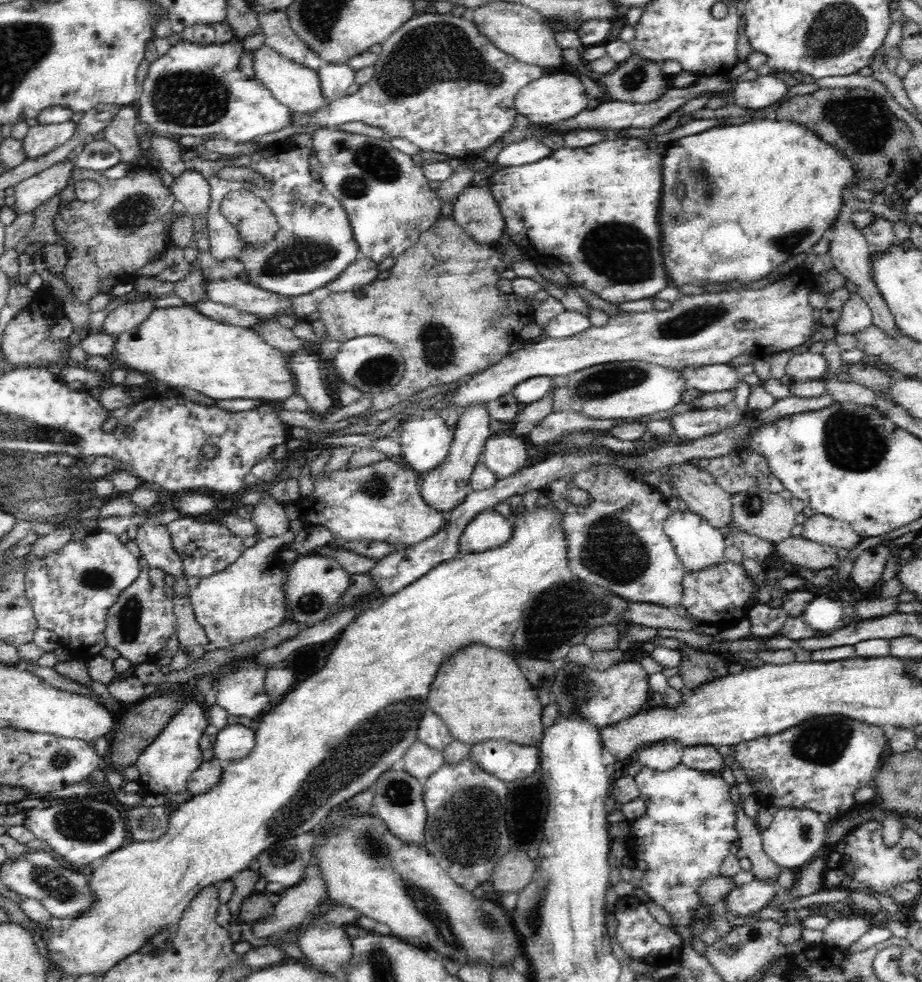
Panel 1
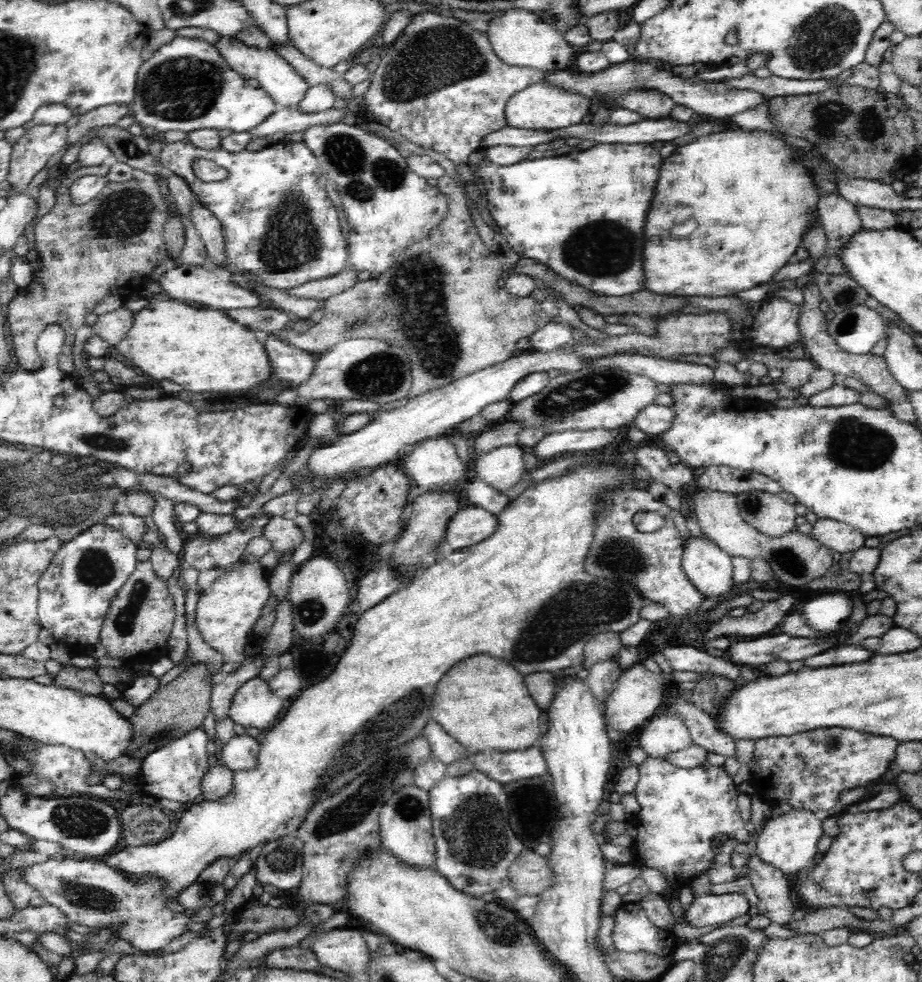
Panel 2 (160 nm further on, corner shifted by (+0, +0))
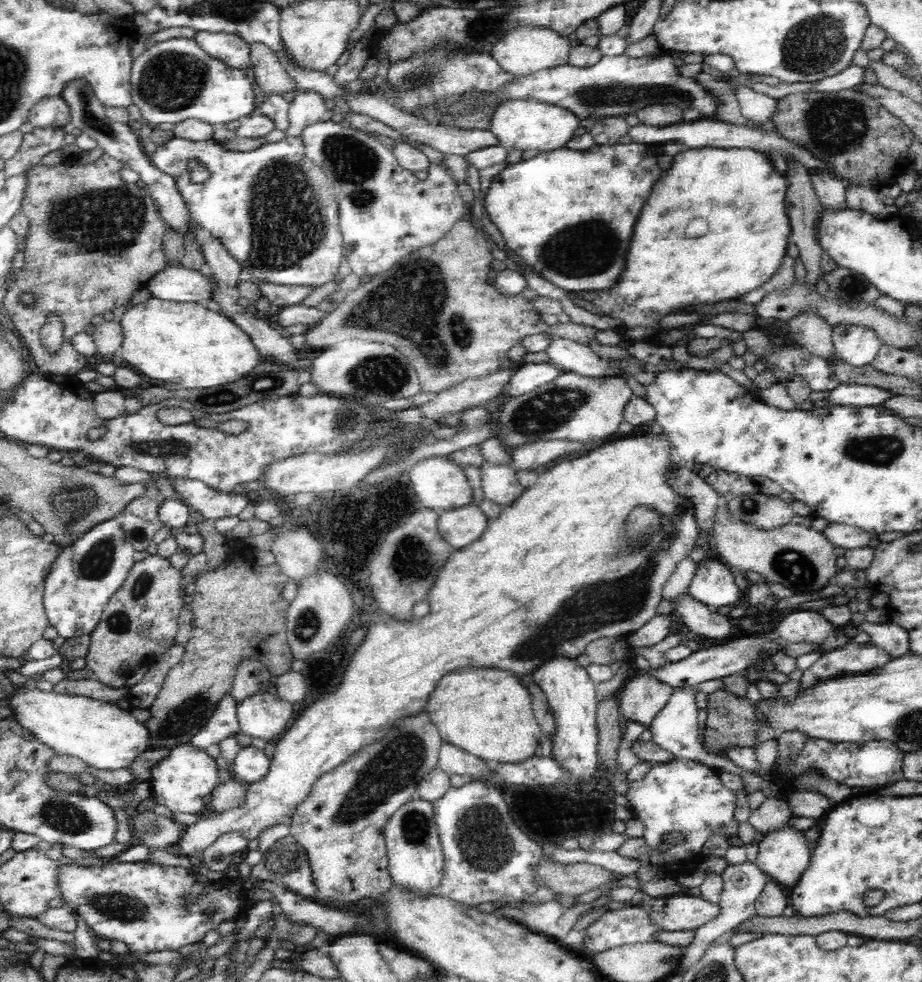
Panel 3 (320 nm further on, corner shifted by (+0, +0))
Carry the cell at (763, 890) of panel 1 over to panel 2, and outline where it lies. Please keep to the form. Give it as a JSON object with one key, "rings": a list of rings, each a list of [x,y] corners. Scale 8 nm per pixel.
{"rings":[[[742,893],[712,894],[696,896],[690,908],[684,909],[682,923],[691,926],[726,923],[750,910],[749,903]]]}

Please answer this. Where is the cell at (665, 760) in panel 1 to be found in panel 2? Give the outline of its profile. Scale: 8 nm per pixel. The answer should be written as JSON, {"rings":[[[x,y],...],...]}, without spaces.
{"rings":[[[660,710],[645,725],[639,746],[648,757],[663,759],[667,754],[693,744],[688,727],[672,711]]]}

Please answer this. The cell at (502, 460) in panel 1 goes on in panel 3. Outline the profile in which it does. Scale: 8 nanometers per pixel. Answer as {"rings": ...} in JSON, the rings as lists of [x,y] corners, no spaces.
{"rings":[[[485,461],[480,467],[485,498],[494,504],[506,507],[525,492],[510,466]]]}

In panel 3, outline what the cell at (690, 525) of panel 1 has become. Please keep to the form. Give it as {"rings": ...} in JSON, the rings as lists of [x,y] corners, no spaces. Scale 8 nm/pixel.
{"rings":[[[716,560],[702,562],[687,589],[694,600],[701,601],[713,610],[721,606],[732,606],[742,596],[730,568]]]}

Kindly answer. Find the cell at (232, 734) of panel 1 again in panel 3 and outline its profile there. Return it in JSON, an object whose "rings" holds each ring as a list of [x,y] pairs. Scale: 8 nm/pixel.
{"rings":[[[248,745],[235,754],[230,770],[233,776],[238,776],[244,782],[256,781],[266,776],[269,764],[270,758],[264,750]]]}

